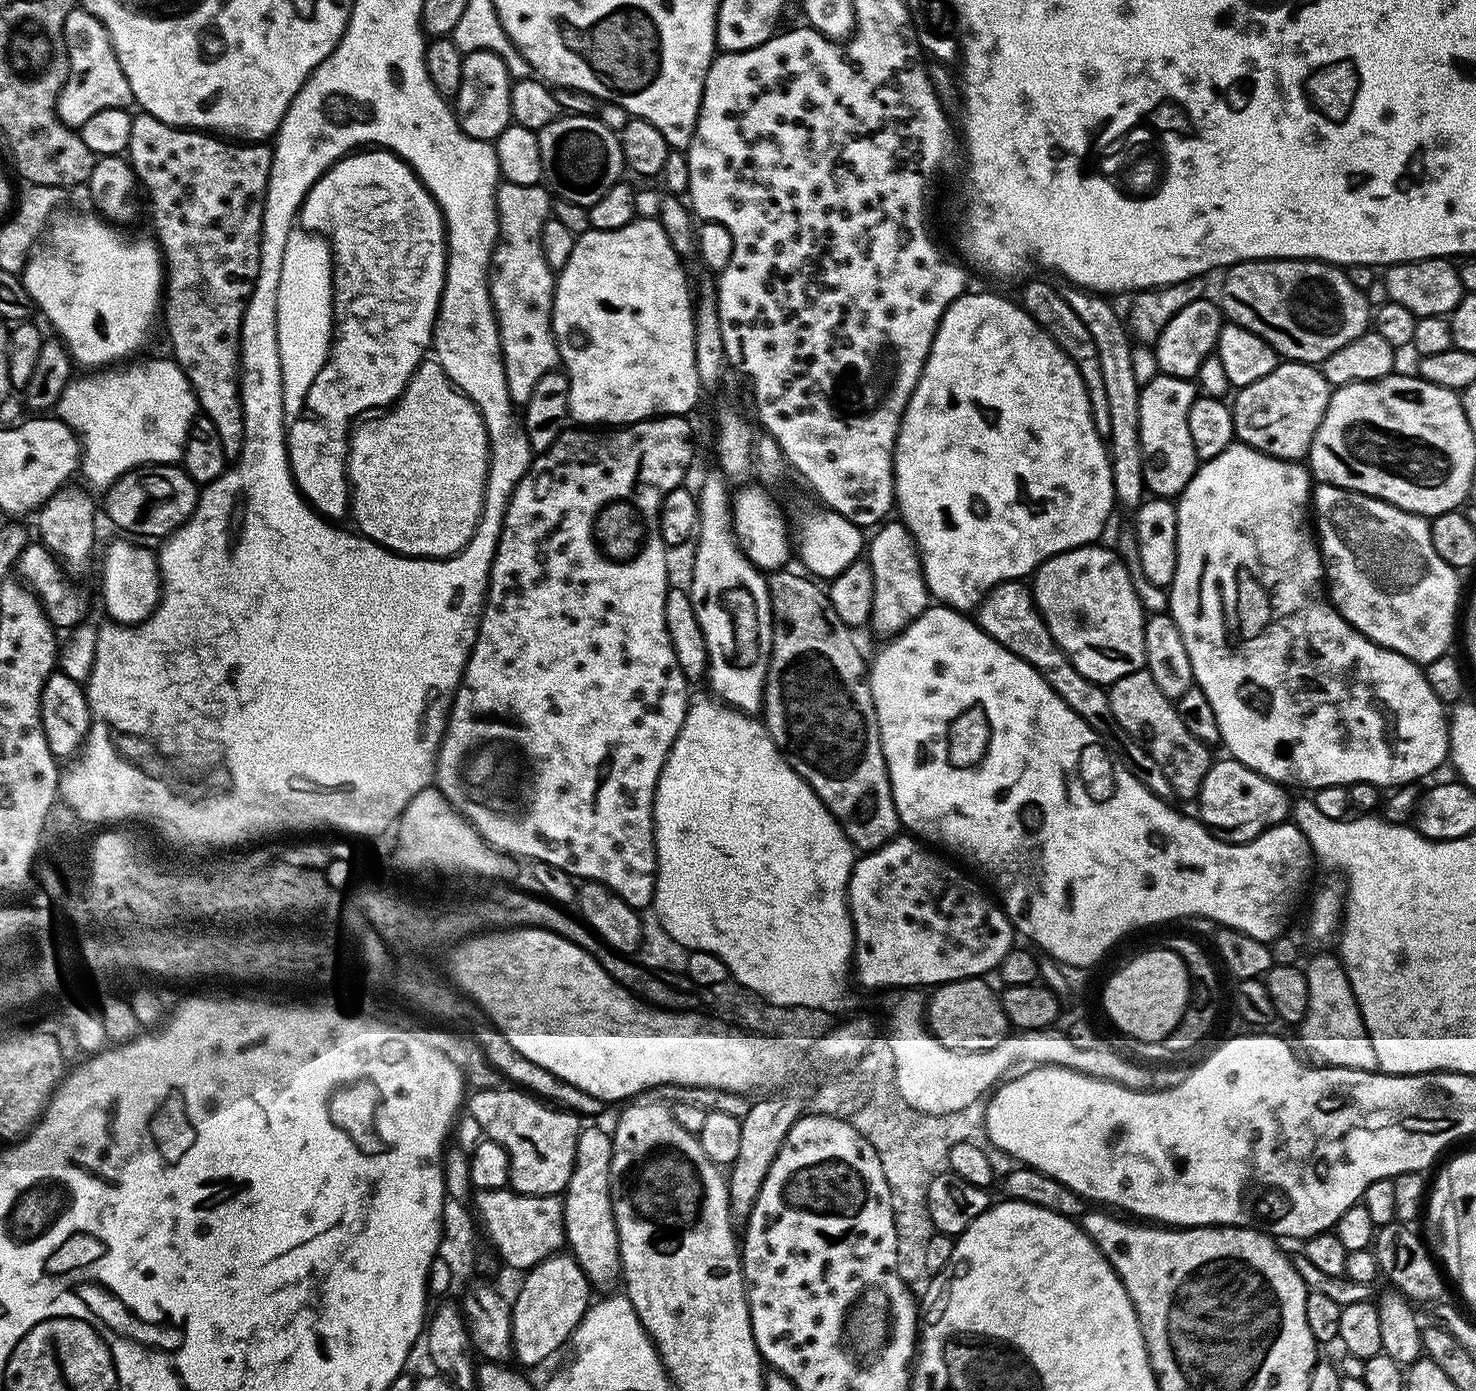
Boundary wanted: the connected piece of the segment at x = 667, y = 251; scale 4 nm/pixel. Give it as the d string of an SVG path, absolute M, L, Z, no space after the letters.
M637 218L618 230L593 228L577 236L574 250L570 250L570 262L559 269L556 276L556 294L552 298L552 329L556 343L560 346L562 368L569 380L569 406L571 419L580 426L627 426L639 420L650 420L657 416L683 416L696 404L702 395L698 370L694 366L694 296L688 293L688 276L684 273L682 257L670 246L666 230L662 230L659 219Z

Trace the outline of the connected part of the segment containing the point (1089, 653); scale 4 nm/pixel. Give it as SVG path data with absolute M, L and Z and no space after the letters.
M1100 546L1072 548L1057 556L1051 556L1036 569L1030 580L1036 609L1044 617L1056 645L1068 655L1068 661L1095 684L1111 686L1118 678L1134 674L1145 667L1144 622L1146 613L1140 605L1132 578L1124 567L1123 559L1115 551Z

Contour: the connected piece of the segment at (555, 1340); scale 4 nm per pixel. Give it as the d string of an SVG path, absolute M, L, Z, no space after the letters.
M570 1254L548 1256L533 1268L527 1269L523 1276L524 1281L516 1292L516 1301L513 1299L510 1304L512 1355L517 1365L525 1364L520 1366L528 1369L550 1359L552 1352L571 1341L573 1332L590 1307L590 1285L586 1274Z

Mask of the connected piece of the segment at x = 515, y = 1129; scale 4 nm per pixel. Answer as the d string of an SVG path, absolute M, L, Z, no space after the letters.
M515 1086L473 1091L467 1097L466 1112L472 1115L473 1122L484 1131L487 1139L500 1144L508 1152L511 1191L522 1196L563 1193L574 1170L574 1154L582 1127L577 1113L549 1106L543 1099Z

